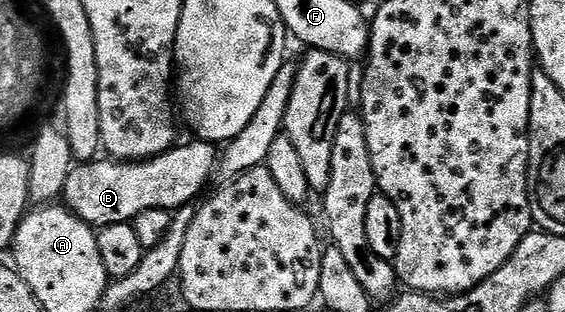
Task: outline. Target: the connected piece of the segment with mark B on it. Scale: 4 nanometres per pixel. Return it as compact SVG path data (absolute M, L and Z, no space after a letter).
M192 138L189 144L177 143L169 152L163 152L149 160L133 162L131 160L97 158L80 162L70 170L69 177L66 178L62 200L69 212L97 230L106 226L133 223L138 218L138 214L142 214L146 210L166 210L173 213L176 209L201 199L200 191L207 186L208 180L210 184L213 179L217 159L218 148L215 143Z

